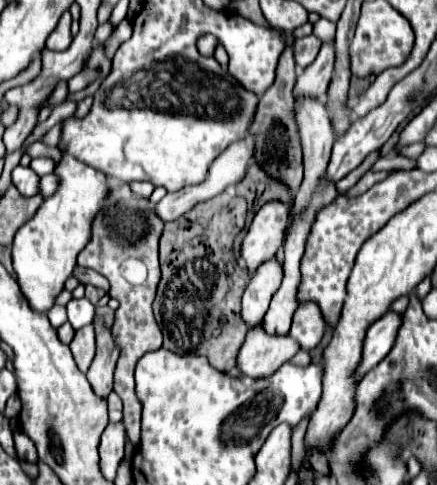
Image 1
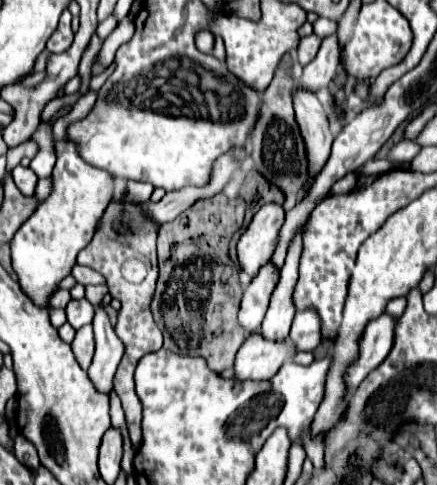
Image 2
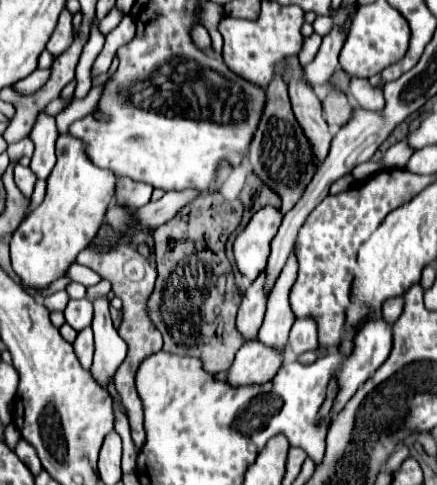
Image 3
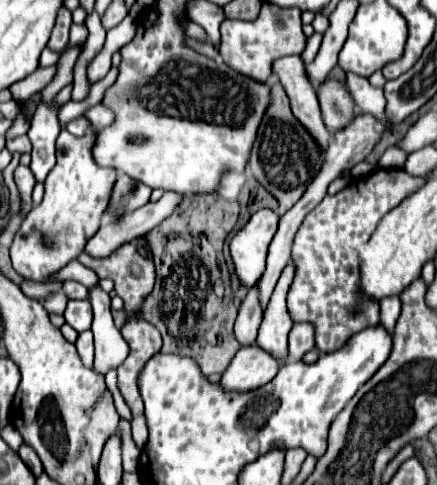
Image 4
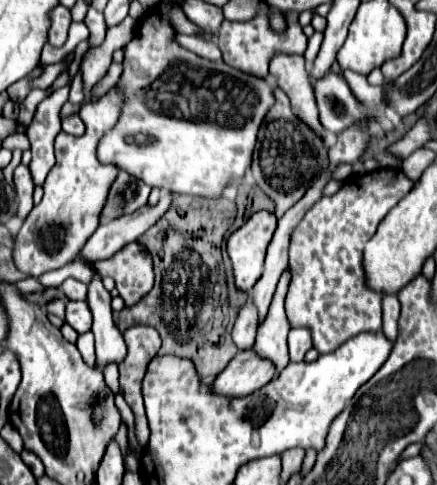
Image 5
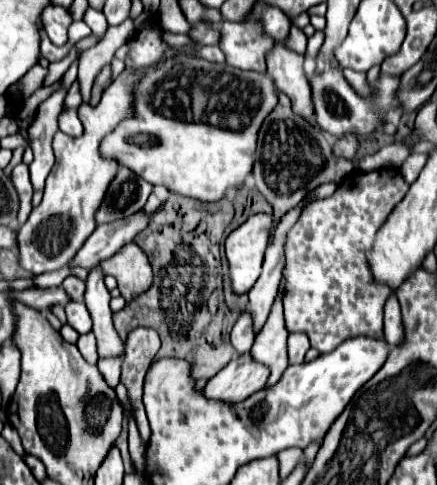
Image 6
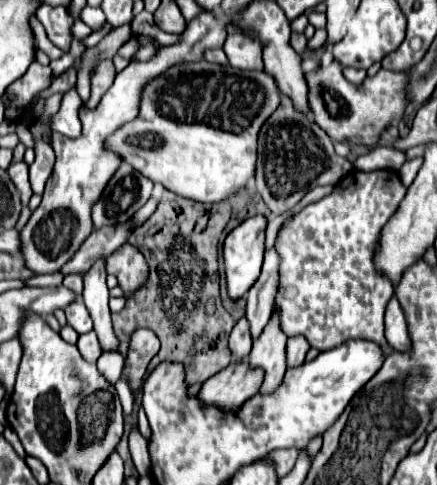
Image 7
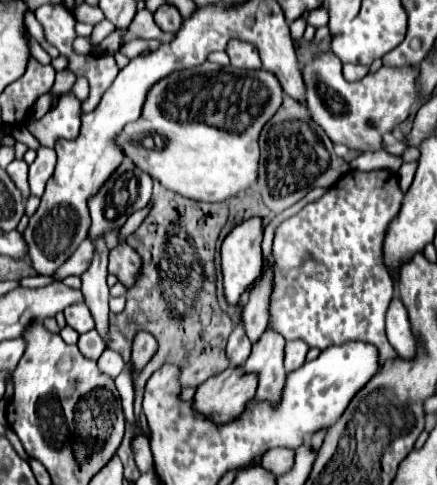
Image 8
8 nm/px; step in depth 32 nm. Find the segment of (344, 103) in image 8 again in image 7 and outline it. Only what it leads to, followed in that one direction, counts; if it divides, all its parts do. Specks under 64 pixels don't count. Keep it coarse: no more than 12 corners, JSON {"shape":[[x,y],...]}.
{"shape":[[338,60],[306,72],[314,122],[334,142],[376,148],[410,106],[410,72],[362,84]]}

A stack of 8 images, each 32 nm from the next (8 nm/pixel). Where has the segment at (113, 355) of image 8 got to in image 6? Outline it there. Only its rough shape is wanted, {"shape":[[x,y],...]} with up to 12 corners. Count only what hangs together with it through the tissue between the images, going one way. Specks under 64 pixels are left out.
{"shape":[[120,356],[100,358],[98,370],[116,388],[120,382]]}

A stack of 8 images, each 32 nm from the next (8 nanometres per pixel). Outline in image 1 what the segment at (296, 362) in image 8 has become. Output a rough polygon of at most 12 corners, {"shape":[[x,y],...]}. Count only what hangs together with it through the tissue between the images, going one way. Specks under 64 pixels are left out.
{"shape":[[316,304],[294,314],[290,336],[302,350],[312,350],[324,334]]}

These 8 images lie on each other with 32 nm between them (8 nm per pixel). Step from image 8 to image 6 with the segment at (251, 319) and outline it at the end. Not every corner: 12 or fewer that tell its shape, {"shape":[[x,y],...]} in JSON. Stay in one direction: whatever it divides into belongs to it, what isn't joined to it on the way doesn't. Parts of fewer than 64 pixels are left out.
{"shape":[[304,202],[286,212],[266,248],[262,274],[248,292],[254,334],[266,324],[280,286],[280,244]]}

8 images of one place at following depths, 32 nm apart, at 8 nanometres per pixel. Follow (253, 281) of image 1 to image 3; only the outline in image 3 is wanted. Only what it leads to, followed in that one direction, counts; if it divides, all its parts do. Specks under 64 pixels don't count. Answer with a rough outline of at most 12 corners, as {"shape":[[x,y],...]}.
{"shape":[[264,274],[246,290],[236,330],[256,340],[264,320]]}

